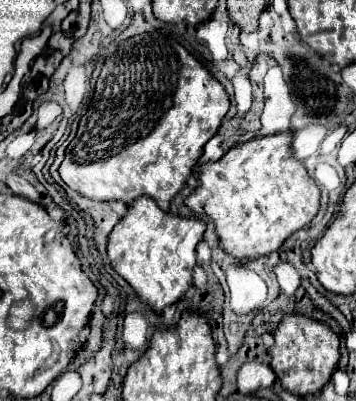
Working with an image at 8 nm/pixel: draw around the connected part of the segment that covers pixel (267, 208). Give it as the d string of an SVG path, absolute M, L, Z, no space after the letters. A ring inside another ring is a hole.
M278 133L232 147L222 159L200 169L200 187L186 199L194 213L214 221L220 249L236 261L276 253L320 209L320 189L294 157L290 143L290 133Z

